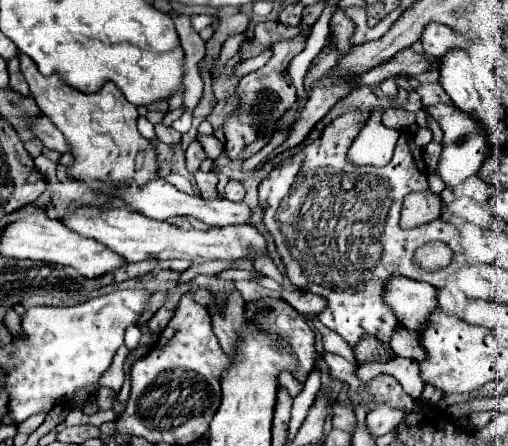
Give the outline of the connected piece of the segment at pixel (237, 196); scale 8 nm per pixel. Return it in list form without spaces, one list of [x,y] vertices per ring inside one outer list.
[[[229,181],[227,187],[225,187],[225,197],[229,201],[243,201],[243,197],[245,197],[243,185],[239,181]]]

